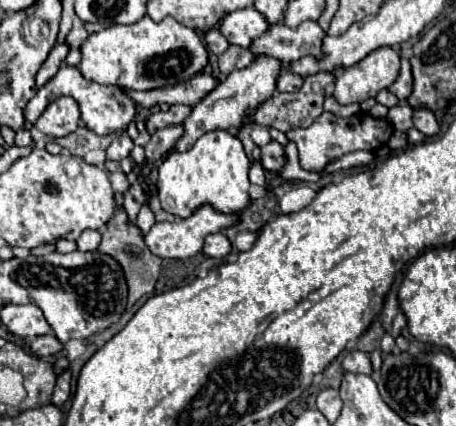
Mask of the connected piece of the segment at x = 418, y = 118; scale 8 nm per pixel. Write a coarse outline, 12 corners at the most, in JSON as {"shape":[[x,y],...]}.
{"shape":[[416,109],[414,127],[424,135],[440,131],[434,113]]}

